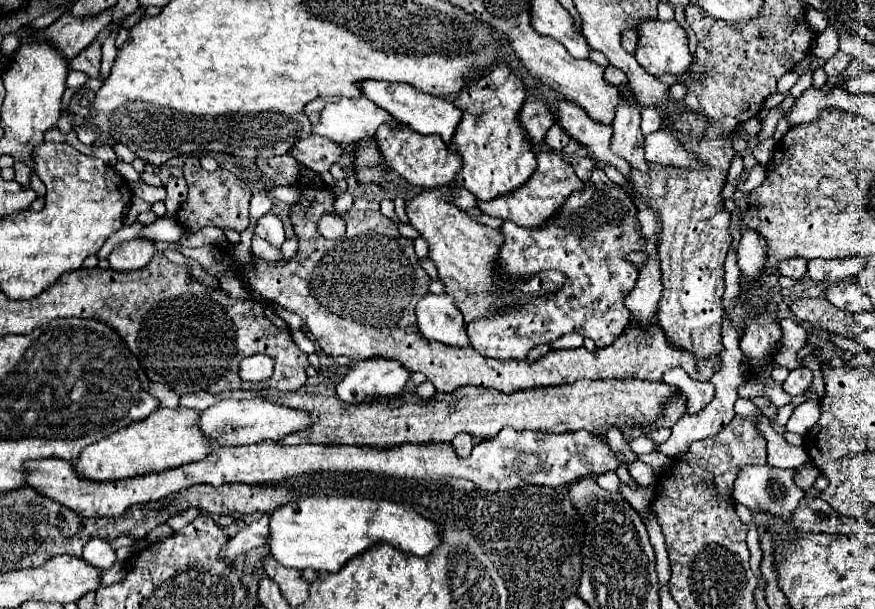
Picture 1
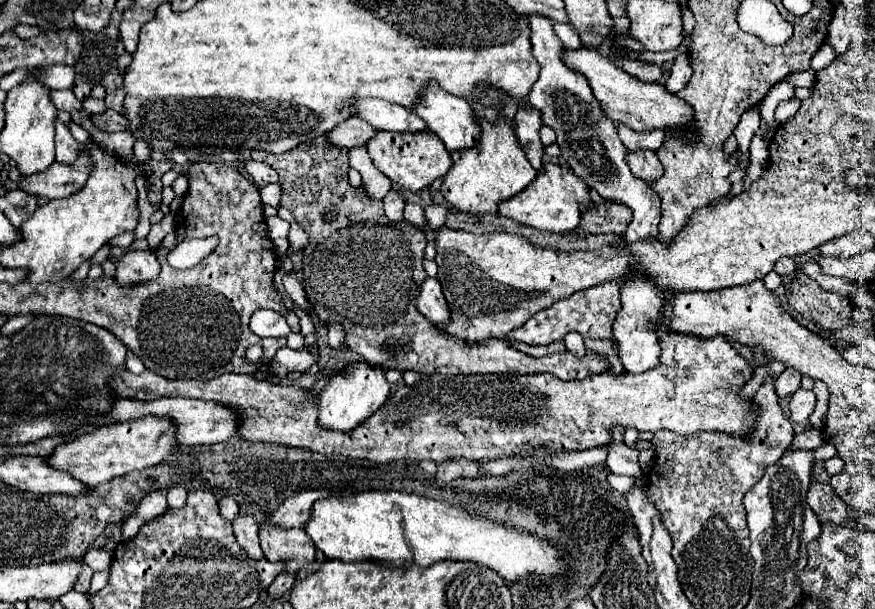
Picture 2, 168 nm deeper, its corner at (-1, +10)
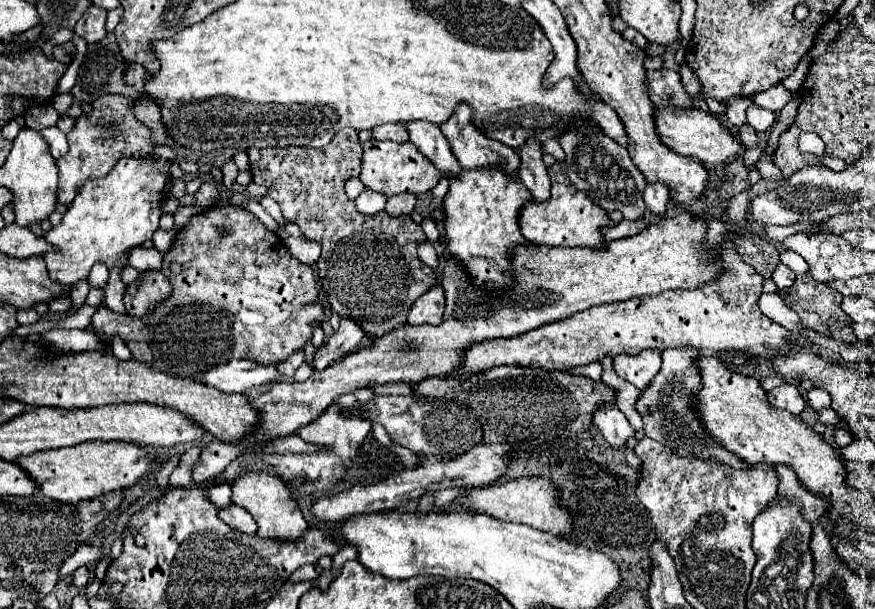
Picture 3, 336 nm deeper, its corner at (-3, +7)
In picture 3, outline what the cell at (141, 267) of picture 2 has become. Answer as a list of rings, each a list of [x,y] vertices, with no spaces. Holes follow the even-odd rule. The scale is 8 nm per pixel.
[[[159,271],[141,273],[141,281],[127,285],[123,303],[127,313],[133,317],[143,317],[147,311],[153,311],[155,305],[171,297],[171,283]]]

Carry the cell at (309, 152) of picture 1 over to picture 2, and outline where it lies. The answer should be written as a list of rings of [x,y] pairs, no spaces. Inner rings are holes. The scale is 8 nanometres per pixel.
[[[349,118],[349,120],[337,124],[333,130],[329,130],[325,136],[327,136],[329,144],[351,150],[351,148],[357,148],[357,146],[365,146],[367,140],[375,132],[377,130],[371,128],[365,120],[361,120],[361,118]]]

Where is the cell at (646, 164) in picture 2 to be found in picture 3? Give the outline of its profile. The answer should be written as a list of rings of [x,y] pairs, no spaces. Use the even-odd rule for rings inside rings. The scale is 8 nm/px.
[[[647,183],[645,189],[645,205],[655,217],[665,217],[671,211],[669,189],[663,183]]]

